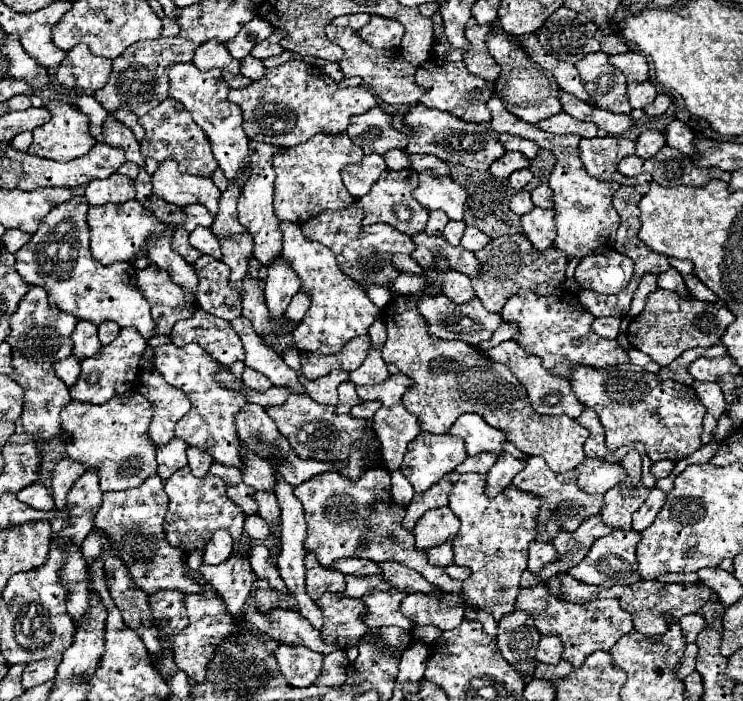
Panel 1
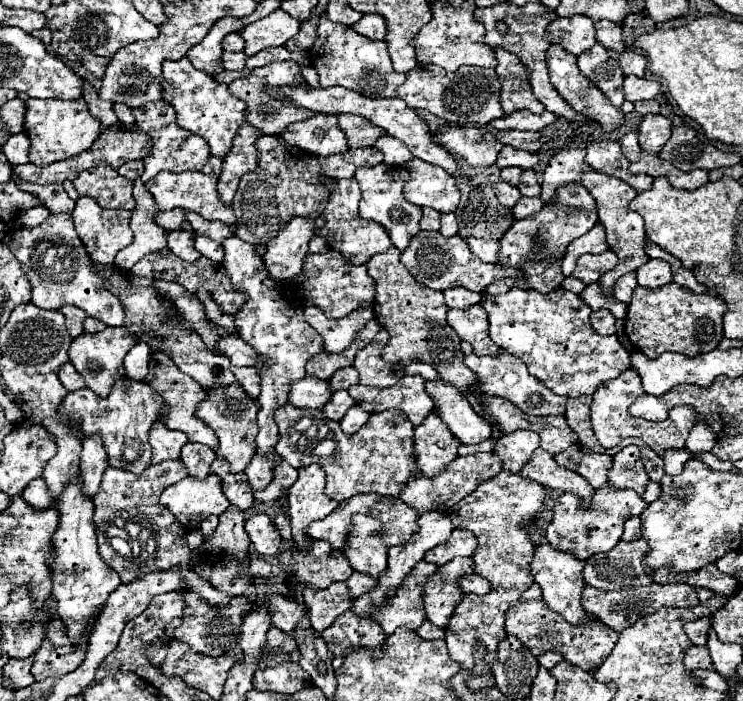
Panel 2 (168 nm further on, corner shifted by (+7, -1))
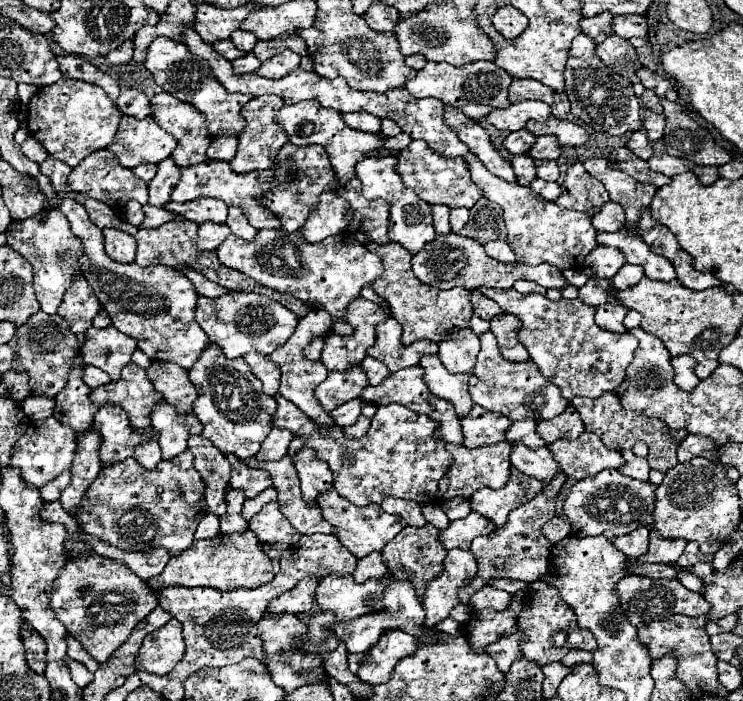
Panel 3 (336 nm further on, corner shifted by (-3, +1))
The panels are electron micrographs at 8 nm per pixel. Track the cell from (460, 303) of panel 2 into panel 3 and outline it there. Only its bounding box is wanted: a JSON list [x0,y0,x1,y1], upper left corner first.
[472,293,502,321]

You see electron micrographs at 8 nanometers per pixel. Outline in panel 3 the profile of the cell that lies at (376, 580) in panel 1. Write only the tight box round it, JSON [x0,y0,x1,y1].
[354,551,388,583]

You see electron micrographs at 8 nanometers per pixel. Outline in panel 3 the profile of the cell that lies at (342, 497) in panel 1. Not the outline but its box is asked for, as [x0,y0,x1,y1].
[294,447,332,503]

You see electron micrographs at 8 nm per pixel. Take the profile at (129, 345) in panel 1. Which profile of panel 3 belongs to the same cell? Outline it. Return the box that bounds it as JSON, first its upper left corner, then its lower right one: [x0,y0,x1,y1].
[82,327,136,381]

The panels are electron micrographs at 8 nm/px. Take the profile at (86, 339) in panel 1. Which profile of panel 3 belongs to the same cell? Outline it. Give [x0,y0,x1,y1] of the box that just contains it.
[58,275,100,333]

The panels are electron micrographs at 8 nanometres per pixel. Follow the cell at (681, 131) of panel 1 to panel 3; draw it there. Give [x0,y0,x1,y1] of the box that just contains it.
[644,109,666,141]

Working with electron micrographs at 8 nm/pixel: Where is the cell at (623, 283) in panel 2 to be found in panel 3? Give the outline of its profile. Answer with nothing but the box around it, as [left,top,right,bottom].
[612,263,644,289]

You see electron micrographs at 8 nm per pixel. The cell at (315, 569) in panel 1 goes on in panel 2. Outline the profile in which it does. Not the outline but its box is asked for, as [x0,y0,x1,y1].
[302,583,352,631]

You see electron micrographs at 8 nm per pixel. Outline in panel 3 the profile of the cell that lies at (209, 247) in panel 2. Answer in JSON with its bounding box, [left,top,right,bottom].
[218,229,382,319]

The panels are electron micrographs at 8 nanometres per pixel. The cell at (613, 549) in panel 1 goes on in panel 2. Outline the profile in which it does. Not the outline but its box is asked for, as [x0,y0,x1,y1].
[584,539,652,591]

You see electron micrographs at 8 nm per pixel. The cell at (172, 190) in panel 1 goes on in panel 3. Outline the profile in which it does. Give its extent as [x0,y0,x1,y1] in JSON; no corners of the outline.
[172,159,280,229]

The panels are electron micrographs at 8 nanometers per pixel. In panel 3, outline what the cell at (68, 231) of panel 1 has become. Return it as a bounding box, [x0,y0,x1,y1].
[6,209,82,315]

